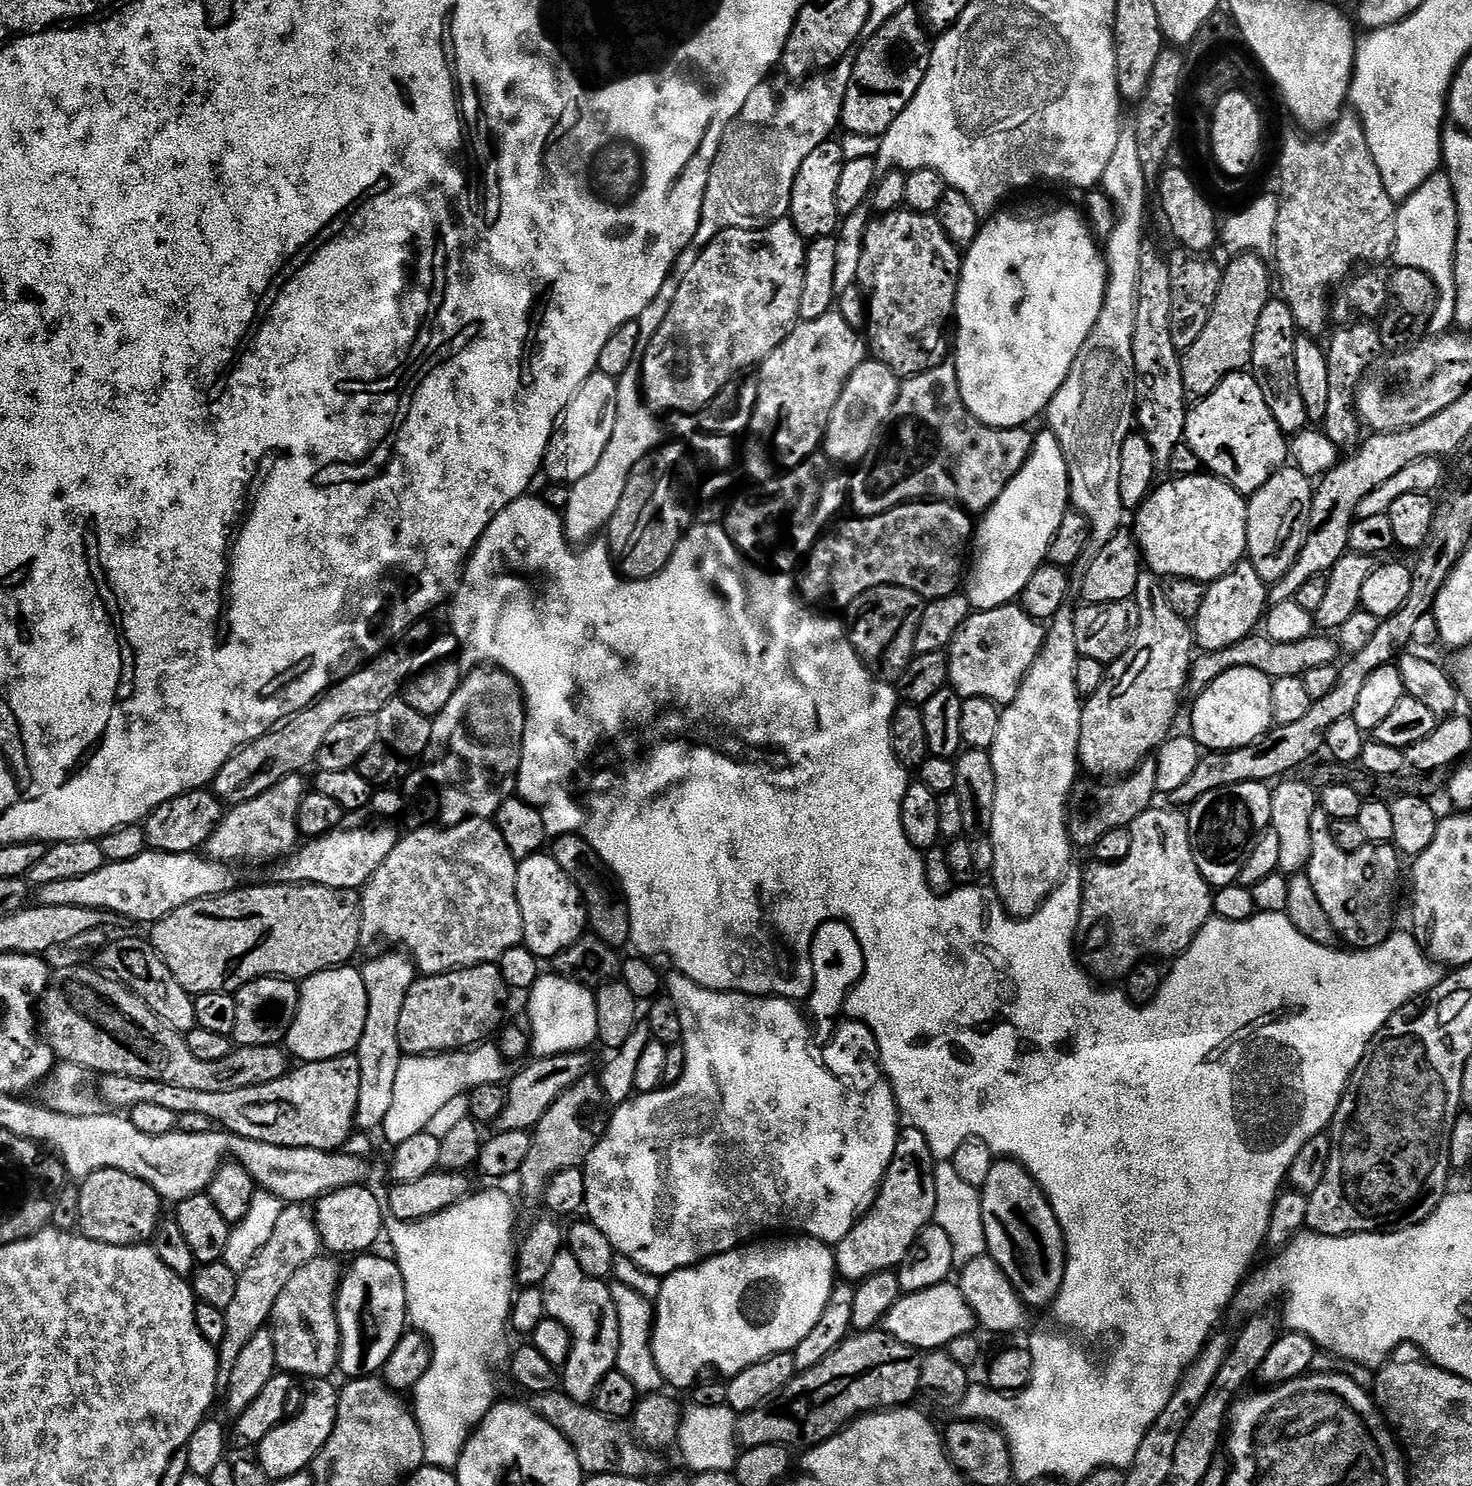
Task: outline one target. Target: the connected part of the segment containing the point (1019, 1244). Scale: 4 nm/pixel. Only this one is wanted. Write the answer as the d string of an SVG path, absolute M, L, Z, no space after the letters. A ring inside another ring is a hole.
M1000 1158L993 1163L979 1194L987 1255L991 1256L994 1262L998 1262L1002 1274L1012 1283L1012 1289L1029 1309L1044 1308L1047 1304L1049 1307L1060 1292L1060 1283L1064 1277L1064 1235L1044 1192L1022 1165L1014 1160Z

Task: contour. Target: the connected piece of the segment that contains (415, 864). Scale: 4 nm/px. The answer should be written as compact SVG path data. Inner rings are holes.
M488 818L405 831L396 841L394 850L390 850L386 862L378 866L362 889L360 939L404 944L403 951L425 976L437 976L475 964L495 964L506 950L524 943L522 910L516 897L517 863L506 842L502 842L495 823Z

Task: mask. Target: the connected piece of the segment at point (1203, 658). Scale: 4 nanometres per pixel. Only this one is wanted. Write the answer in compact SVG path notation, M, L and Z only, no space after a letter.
M1253 634L1242 638L1242 642L1234 642L1234 646L1226 646L1226 650L1214 650L1213 652L1200 652L1193 659L1192 669L1188 672L1187 691L1193 697L1202 696L1206 689L1211 688L1215 680L1220 680L1222 674L1237 670L1249 672L1261 672L1272 680L1278 678L1303 677L1310 670L1318 666L1336 664L1338 658L1338 644L1331 635L1313 634L1302 638L1298 642L1274 642L1266 634Z

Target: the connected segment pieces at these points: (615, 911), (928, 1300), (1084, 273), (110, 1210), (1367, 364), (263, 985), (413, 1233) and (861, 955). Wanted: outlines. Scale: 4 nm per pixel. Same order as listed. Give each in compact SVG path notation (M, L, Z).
M558 836L551 841L550 854L566 870L566 874L580 888L588 910L590 928L594 935L615 950L622 949L632 938L632 923L628 913L628 902L624 899L617 881L600 861L600 855L581 836Z
M952 1282L930 1286L930 1290L901 1295L900 1300L894 1302L894 1306L886 1314L882 1325L883 1331L889 1336L917 1350L947 1349L954 1338L967 1336L976 1327L976 1316L962 1298L959 1287Z
M1052 208L1049 212L1044 212L1041 216L1019 216L1016 212L997 211L995 214L987 217L980 225L980 233L978 238L974 238L972 245L963 253L962 263L960 265L960 285L956 291L956 310L954 313L954 325L956 324L956 357L954 363L956 365L956 373L958 374L958 382L960 383L960 397L964 399L964 405L970 410L970 414L974 418L978 418L983 424L989 424L992 428L1023 428L1031 425L1031 420L1036 415L1043 413L1047 409L1048 403L1052 401L1052 396L1058 394L1058 390L1062 386L1062 382L1066 382L1066 378L1070 374L1070 366L1074 366L1074 358L1078 358L1078 350L1082 350L1082 346L1086 342L1086 338L1094 330L1094 326L1098 322L1098 314L1102 308L1104 301L1104 291L1108 285L1108 269L1106 267L1105 257L1102 255L1102 248L1098 245L1097 237L1093 236L1088 221L1079 211L1076 212L1072 208Z
M107 1168L83 1177L79 1191L78 1231L81 1236L103 1244L130 1248L134 1244L151 1241L161 1224L161 1198L154 1190L154 1186L142 1182L142 1178L134 1178L122 1170Z
M1372 322L1340 326L1335 331L1331 333L1332 341L1327 341L1326 344L1328 353L1326 375L1330 382L1330 403L1326 406L1326 418L1322 422L1322 431L1336 445L1345 446L1352 443L1355 445L1362 436L1360 417L1356 414L1356 391L1365 372L1377 363L1385 347L1380 341L1379 327Z
M263 976L235 992L236 1009L232 1012L230 1023L232 1036L239 1047L274 1047L283 1045L290 1034L290 1026L294 1026L294 1018L300 1005L300 984L294 980L286 980L282 976Z
M480 1192L467 1195L457 1204L442 1210L440 1213L427 1217L425 1220L418 1221L398 1221L389 1219L386 1224L386 1240L392 1243L391 1255L400 1268L402 1278L406 1282L406 1302L408 1303L408 1319L411 1327L415 1331L421 1332L427 1340L432 1343L432 1361L430 1370L422 1374L422 1382L414 1390L416 1404L414 1403L414 1415L418 1426L422 1430L422 1442L424 1443L424 1459L431 1467L455 1469L460 1461L460 1456L464 1452L464 1445L472 1437L476 1425L481 1424L486 1418L486 1414L492 1409L493 1404L497 1403L496 1380L492 1377L492 1367L503 1361L504 1356L504 1331L508 1332L509 1317L512 1315L513 1292L514 1292L514 1240L512 1235L516 1232L516 1208L512 1205L512 1200L504 1192Z
M824 916L824 920L820 920L813 933L808 935L808 948L813 961L812 989L808 1000L817 1000L817 1021L848 1021L852 995L855 995L863 975L867 975L868 952L863 940L859 939L857 928L845 916Z

